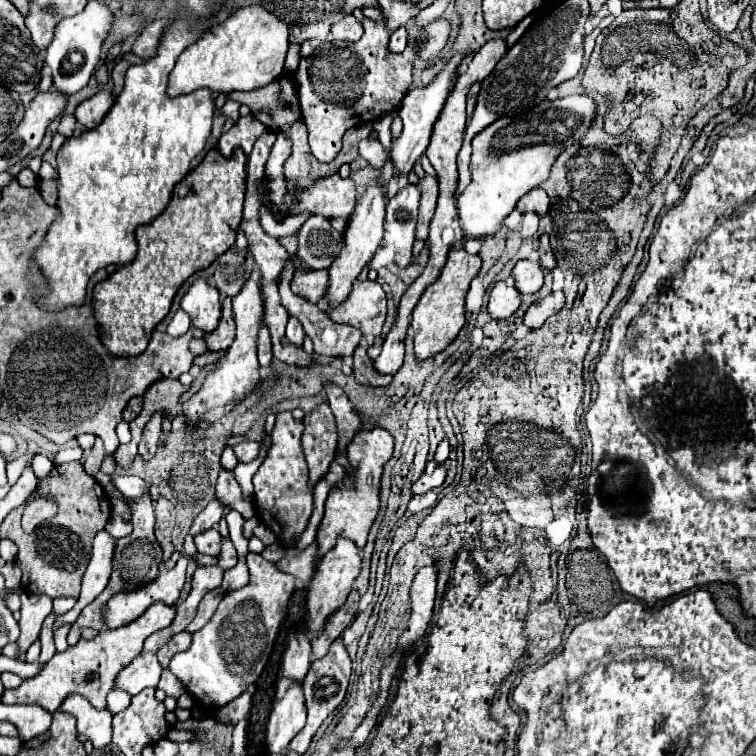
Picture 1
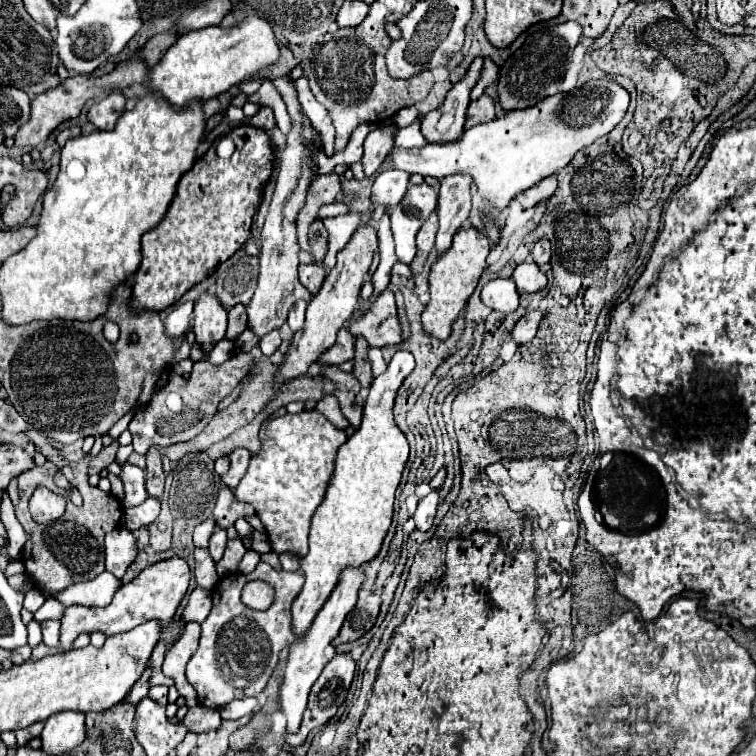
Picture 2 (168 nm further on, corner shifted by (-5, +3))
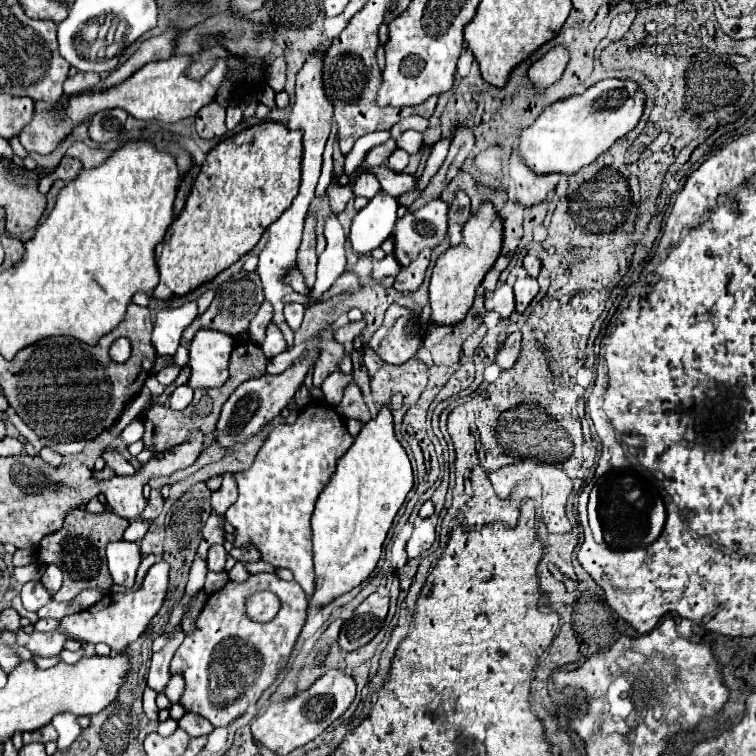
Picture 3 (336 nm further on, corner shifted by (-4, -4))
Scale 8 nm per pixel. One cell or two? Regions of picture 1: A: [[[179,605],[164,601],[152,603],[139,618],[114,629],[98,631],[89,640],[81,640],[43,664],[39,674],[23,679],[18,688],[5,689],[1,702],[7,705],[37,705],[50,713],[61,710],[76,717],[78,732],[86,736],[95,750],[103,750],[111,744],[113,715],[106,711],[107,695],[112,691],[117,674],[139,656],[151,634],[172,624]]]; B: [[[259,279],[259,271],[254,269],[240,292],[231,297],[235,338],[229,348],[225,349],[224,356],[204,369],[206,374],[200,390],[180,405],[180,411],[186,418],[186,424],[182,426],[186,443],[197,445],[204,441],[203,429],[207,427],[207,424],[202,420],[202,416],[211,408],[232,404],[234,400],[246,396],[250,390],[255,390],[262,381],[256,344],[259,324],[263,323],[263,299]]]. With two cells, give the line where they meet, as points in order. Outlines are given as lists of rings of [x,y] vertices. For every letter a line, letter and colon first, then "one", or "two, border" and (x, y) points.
A: two, border (59, 709), (61, 702), (70, 693), (74, 692), (83, 695), (98, 709), (105, 709)
B: one

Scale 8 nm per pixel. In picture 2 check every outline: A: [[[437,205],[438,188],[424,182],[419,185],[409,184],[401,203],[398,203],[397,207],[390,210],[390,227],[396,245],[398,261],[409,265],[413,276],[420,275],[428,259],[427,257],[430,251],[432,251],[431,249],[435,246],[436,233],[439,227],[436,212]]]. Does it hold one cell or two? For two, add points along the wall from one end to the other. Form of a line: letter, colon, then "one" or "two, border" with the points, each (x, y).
A: two, border (435, 212), (424, 221), (416, 233), (415, 254), (409, 265)

